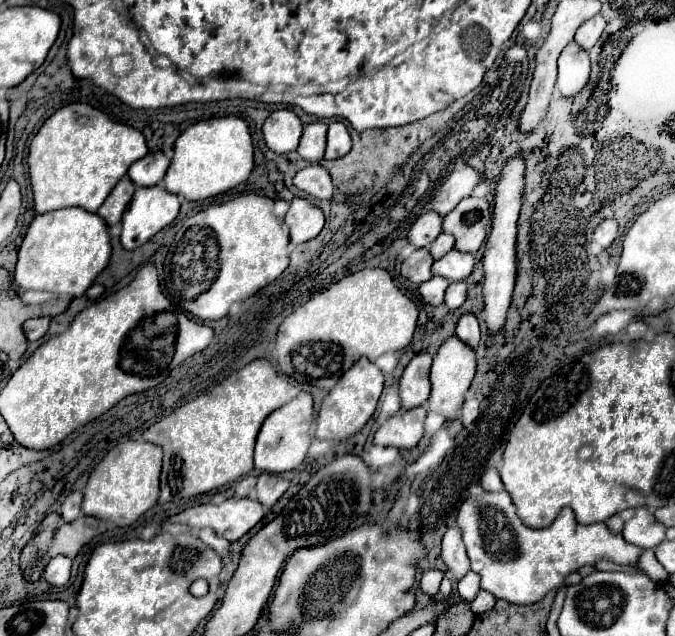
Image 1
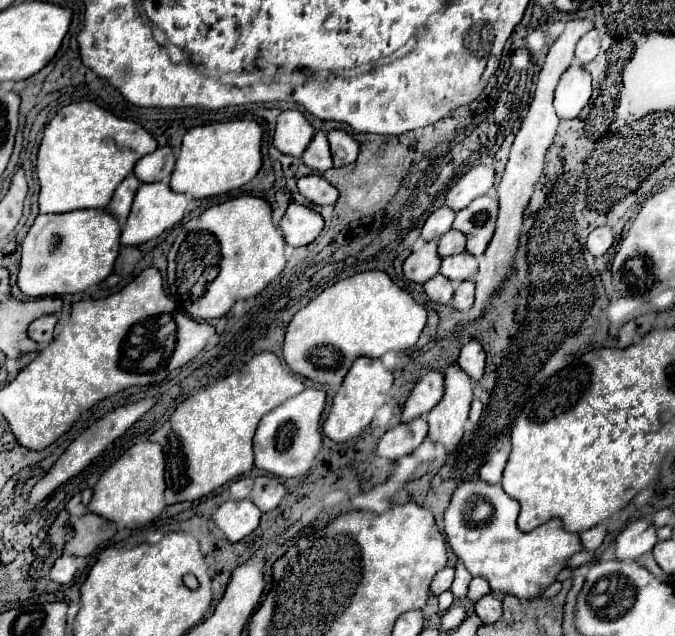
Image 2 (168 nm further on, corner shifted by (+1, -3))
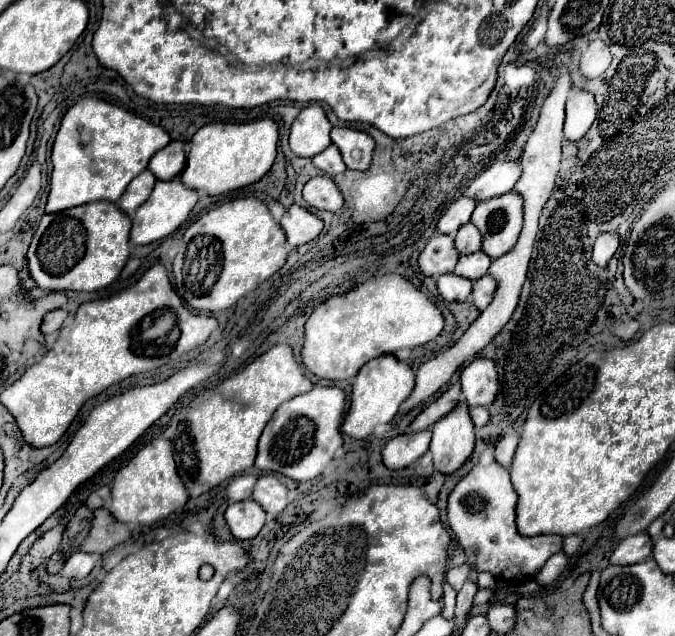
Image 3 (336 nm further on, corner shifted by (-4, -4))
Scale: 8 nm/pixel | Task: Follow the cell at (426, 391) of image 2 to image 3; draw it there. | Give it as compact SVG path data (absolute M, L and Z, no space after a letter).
M455 384L451 386L447 392L443 392L435 402L431 402L411 424L413 432L421 432L427 430L431 424L435 424L437 420L441 420L443 416L447 416L453 408L457 408L457 404L461 402L461 386Z

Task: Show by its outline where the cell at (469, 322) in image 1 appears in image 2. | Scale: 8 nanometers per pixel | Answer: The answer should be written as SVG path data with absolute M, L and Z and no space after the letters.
M472 337L468 343L462 345L458 365L462 371L466 371L470 375L472 381L478 381L484 373L484 359L486 359L486 353L484 353L482 345L478 343L476 337Z

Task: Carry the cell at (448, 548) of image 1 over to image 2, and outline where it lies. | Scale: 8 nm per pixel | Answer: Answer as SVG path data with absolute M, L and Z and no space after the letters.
M458 559L458 563L456 563L454 569L456 569L456 577L454 577L454 583L452 583L450 591L458 599L458 597L464 597L466 595L466 589L468 589L468 583L470 583L472 575L466 571L466 567L462 567L462 561L460 559Z

